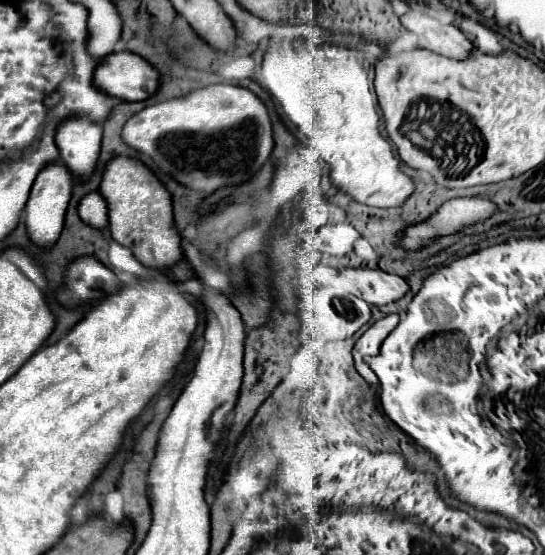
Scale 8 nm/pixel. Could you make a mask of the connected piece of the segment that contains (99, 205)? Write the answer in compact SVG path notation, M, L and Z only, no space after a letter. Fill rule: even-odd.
M100 193L86 195L78 205L78 215L94 229L104 229L108 225L108 207Z

